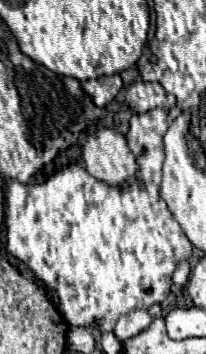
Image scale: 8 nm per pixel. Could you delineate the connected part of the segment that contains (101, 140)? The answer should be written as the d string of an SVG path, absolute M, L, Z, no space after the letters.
M99 126L93 134L85 136L83 160L91 176L113 186L131 182L139 170L125 136L105 126Z

